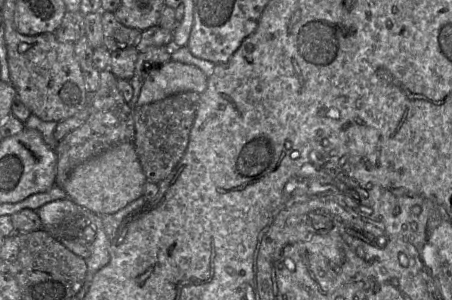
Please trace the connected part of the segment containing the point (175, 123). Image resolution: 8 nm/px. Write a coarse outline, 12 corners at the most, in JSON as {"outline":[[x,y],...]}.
{"outline":[[199,98],[134,107],[132,142],[147,181],[183,157]]}

